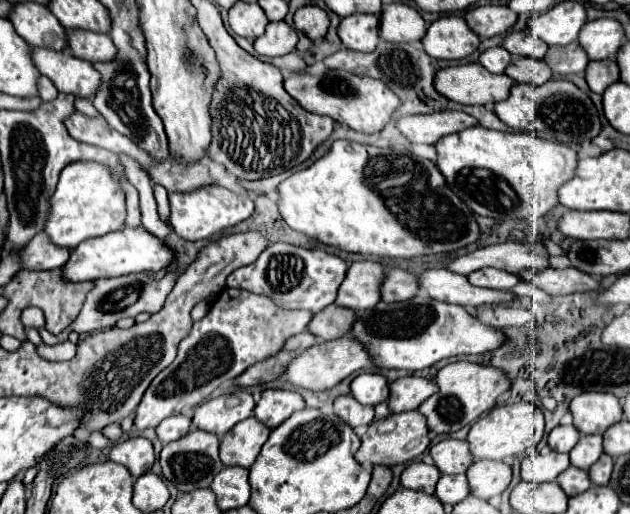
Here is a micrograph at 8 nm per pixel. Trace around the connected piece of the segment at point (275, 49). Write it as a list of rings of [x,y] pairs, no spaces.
[[[278,21],[266,25],[266,33],[254,41],[254,49],[266,57],[278,57],[294,51],[296,43],[298,43],[296,31],[284,21]]]

